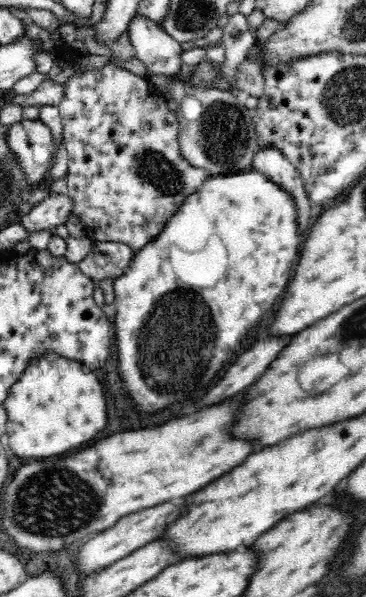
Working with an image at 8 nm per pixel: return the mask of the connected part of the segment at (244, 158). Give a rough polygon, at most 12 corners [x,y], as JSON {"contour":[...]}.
{"contour":[[217,87],[175,112],[180,151],[211,175],[253,168],[255,111]]}

